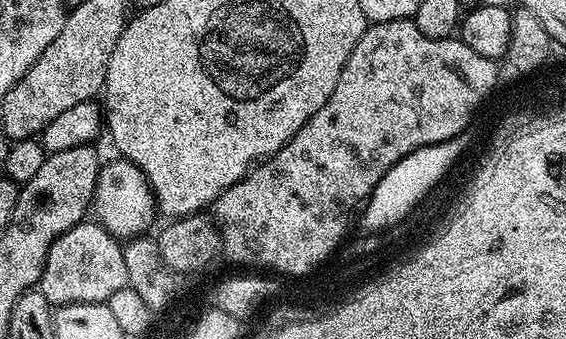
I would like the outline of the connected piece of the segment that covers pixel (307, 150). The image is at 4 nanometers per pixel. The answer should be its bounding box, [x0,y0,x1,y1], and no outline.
[219,18,495,271]

